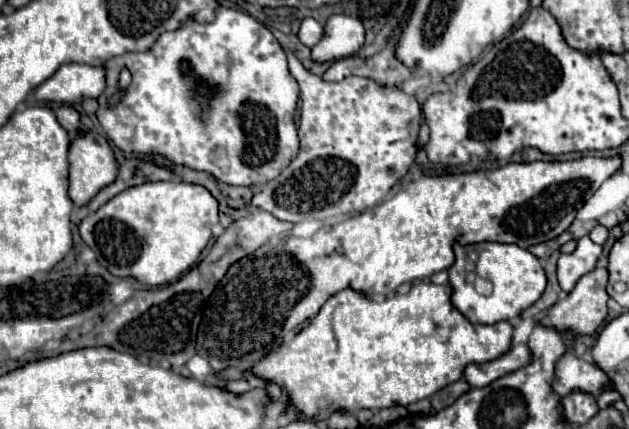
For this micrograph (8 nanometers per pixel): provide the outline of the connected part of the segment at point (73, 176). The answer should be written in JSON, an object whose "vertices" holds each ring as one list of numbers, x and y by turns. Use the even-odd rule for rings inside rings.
{"vertices":[[86,130,82,134,78,134,72,142,70,142,70,150,68,150,68,160,70,160,70,198,76,206,84,206,90,202,90,198,104,186,112,184,118,168,116,168,116,160,114,160,114,152,108,144,106,138,102,138,98,132,94,130]]}

